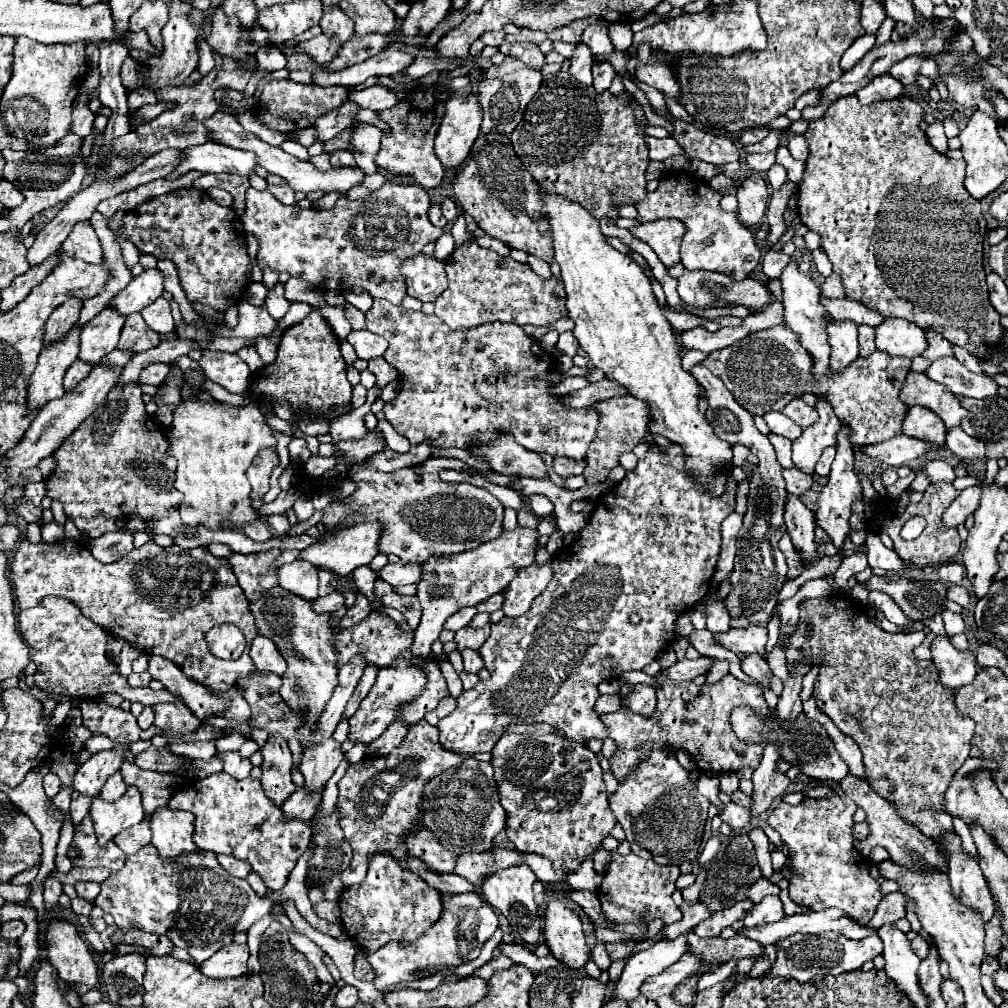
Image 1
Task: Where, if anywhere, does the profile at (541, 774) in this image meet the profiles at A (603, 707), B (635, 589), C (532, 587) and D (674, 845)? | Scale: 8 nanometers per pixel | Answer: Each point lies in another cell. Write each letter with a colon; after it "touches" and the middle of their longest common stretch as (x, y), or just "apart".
A: apart
B: touches (539, 722)
C: apart
D: touches (611, 810)

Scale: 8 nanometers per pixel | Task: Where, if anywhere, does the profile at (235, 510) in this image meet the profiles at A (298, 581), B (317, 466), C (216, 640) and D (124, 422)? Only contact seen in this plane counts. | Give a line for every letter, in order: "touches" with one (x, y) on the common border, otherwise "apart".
A: apart
B: apart
C: apart
D: touches (175, 471)

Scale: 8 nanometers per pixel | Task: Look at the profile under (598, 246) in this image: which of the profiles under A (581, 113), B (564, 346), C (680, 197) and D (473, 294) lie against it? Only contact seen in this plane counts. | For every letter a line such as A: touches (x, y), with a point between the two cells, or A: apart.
A: touches (577, 203)
B: touches (575, 338)
C: apart
D: touches (565, 307)

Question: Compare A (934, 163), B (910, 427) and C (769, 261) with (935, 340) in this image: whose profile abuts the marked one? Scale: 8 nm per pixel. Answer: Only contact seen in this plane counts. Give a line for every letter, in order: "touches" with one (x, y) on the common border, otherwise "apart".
A: touches (941, 335)
B: apart
C: apart

